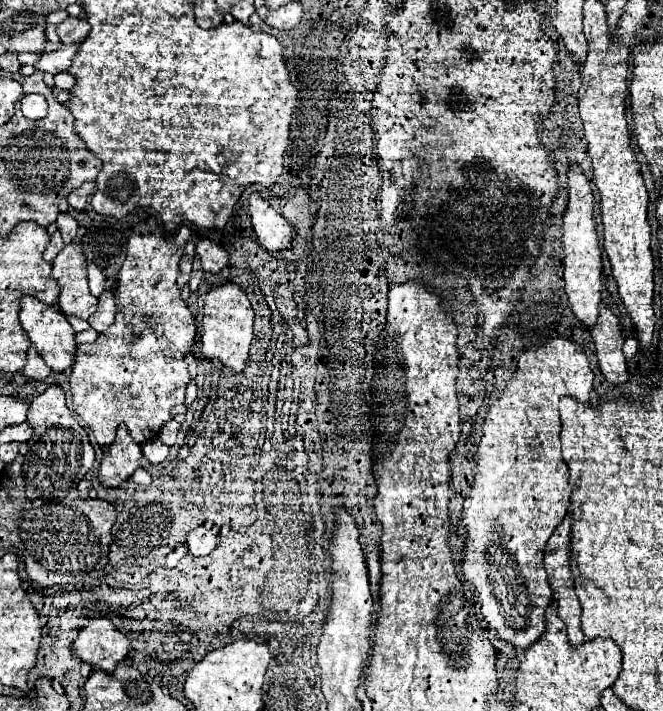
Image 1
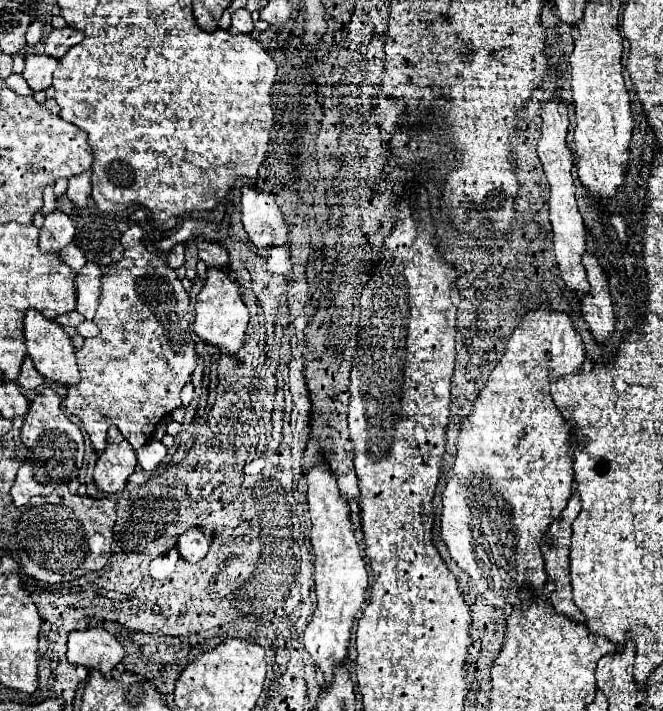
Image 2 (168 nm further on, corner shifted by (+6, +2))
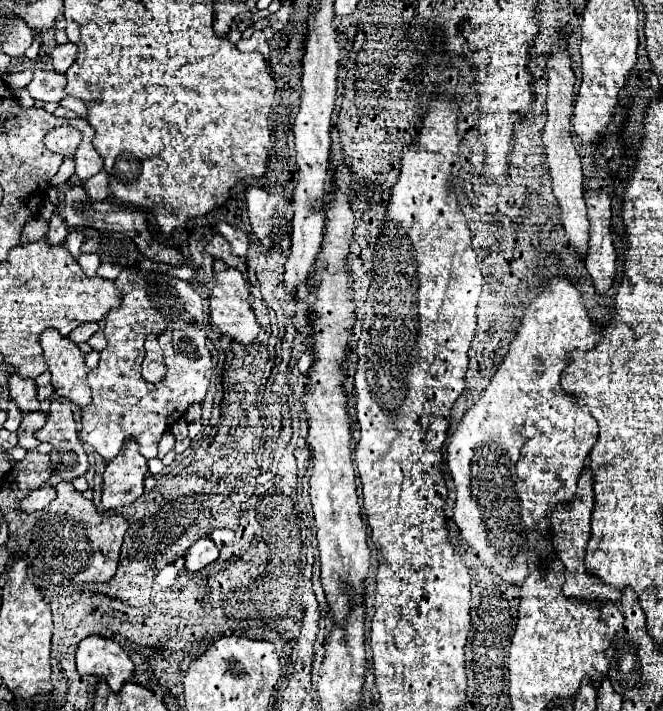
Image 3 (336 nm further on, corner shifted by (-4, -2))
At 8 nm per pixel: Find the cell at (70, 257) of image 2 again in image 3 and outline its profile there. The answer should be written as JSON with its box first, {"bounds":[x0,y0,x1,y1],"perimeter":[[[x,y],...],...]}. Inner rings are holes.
{"bounds":[64,230,82,258],"perimeter":[[[76,230],[70,232],[68,238],[66,238],[66,242],[64,242],[64,246],[66,246],[66,250],[70,250],[70,254],[74,258],[78,258],[80,256],[80,246],[82,246],[82,234],[76,232]]]}

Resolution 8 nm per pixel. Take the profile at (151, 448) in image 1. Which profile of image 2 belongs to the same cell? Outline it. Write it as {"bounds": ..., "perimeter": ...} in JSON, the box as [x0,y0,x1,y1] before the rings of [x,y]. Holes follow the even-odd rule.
{"bounds":[136,438,166,472],"perimeter":[[[152,438],[140,450],[136,450],[136,456],[138,456],[138,464],[142,466],[142,470],[150,472],[150,470],[154,470],[164,460],[166,446]]]}

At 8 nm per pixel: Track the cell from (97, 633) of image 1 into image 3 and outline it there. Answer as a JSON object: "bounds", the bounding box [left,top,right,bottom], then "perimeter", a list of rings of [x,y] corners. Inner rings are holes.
{"bounds":[76,636,134,692],"perimeter":[[[88,636],[78,644],[76,650],[78,674],[94,674],[108,682],[114,692],[120,692],[124,682],[132,676],[134,664],[128,654],[110,638]]]}

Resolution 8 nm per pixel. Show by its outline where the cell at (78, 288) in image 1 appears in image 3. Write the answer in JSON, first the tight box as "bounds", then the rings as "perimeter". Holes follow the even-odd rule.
{"bounds":[70,324,98,344],"perimeter":[[[80,324],[76,330],[72,330],[70,332],[70,340],[74,342],[74,344],[82,344],[82,342],[88,342],[94,334],[98,332],[98,324]]]}

